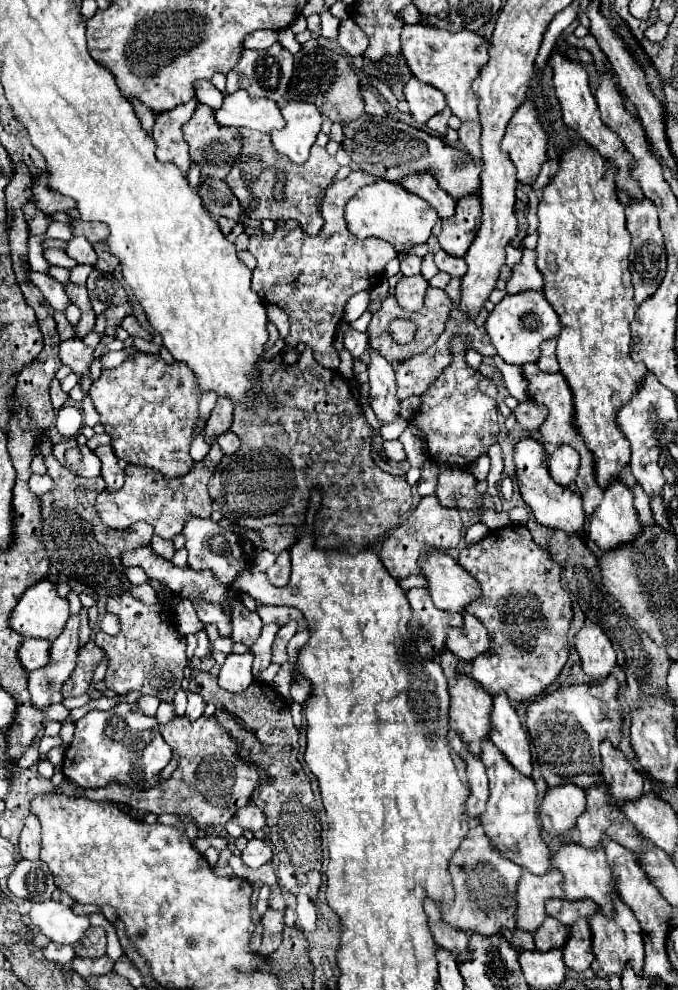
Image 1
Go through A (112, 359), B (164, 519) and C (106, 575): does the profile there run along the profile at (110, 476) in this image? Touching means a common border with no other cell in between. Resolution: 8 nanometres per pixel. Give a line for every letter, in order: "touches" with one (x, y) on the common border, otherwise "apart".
A: apart
B: touches (118, 488)
C: touches (104, 481)

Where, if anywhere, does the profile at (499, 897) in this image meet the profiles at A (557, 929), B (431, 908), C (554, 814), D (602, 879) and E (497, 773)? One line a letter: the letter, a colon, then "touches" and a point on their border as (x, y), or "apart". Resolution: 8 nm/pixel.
A: apart
B: touches (450, 924)
C: apart
D: apart
E: touches (497, 847)

